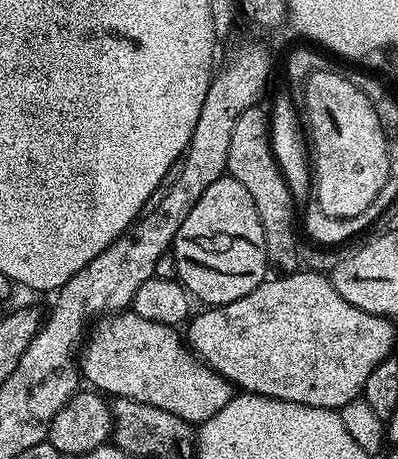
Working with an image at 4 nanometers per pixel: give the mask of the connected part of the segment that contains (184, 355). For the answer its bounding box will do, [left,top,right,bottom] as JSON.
[79,309,235,425]

